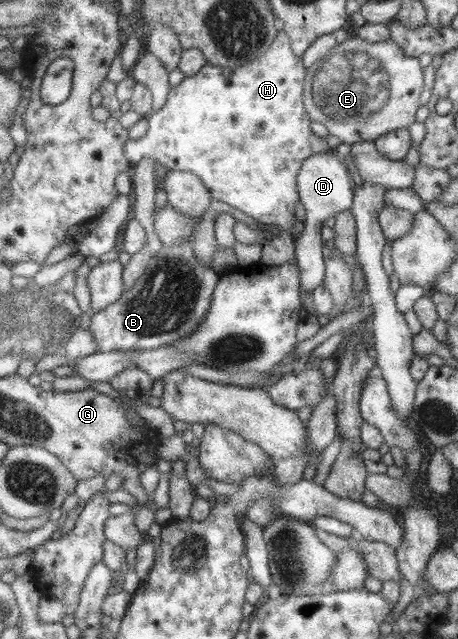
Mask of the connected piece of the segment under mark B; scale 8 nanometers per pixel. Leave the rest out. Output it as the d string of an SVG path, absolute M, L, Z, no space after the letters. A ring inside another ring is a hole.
M189 241L178 246L162 246L137 284L116 303L92 317L89 330L96 338L98 352L151 350L188 336L204 320L218 280L220 275L196 262Z

